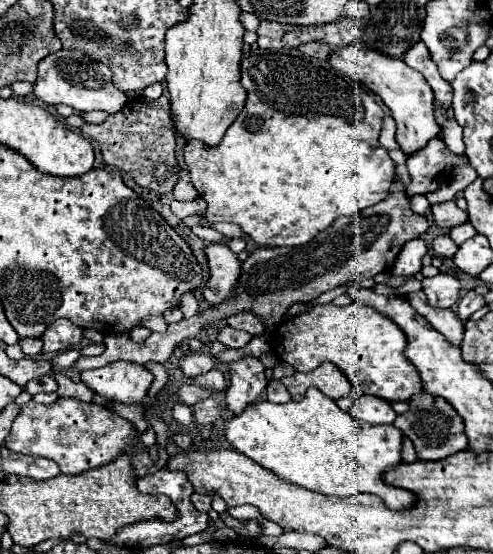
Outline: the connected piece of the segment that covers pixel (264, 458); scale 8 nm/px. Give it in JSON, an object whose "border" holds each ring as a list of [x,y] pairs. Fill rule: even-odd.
{"border":[[[309,387],[303,401],[289,403],[269,403],[257,401],[243,409],[243,413],[233,415],[225,421],[225,439],[245,457],[253,459],[273,475],[305,487],[309,491],[319,491],[323,495],[333,497],[351,497],[357,493],[373,493],[385,501],[389,509],[409,509],[415,501],[415,495],[397,487],[389,487],[383,483],[381,475],[389,465],[401,461],[401,441],[403,433],[393,425],[371,425],[353,419],[347,411],[341,411],[333,399],[327,399],[315,387]]]}

